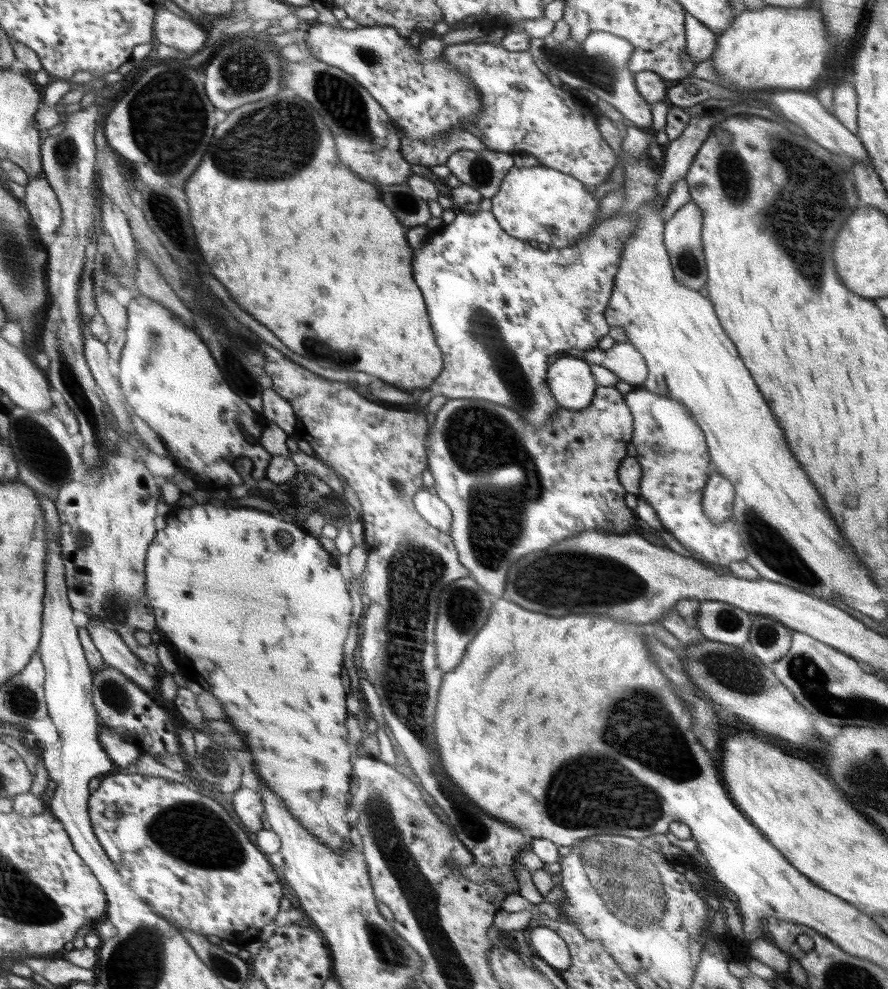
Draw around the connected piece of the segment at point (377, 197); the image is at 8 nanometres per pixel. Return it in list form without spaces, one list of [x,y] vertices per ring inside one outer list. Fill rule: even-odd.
[[[286,88],[282,90],[282,94],[276,94],[274,98],[252,102],[250,106],[242,106],[242,110],[229,111],[222,126],[218,126],[218,134],[214,134],[214,142],[210,142],[210,152],[206,152],[206,158],[202,158],[202,166],[198,165],[198,174],[194,174],[190,182],[185,182],[182,191],[188,198],[190,222],[202,258],[208,264],[208,272],[218,282],[222,282],[222,286],[228,290],[230,298],[236,304],[240,304],[260,324],[266,324],[266,328],[282,340],[290,350],[324,368],[328,364],[328,368],[350,368],[356,372],[360,370],[396,388],[408,392],[418,388],[423,392],[433,385],[442,372],[443,356],[436,344],[434,331],[430,328],[422,294],[412,280],[412,258],[410,258],[412,248],[406,242],[404,228],[394,213],[384,204],[380,190],[381,188],[376,184],[362,180],[353,170],[338,160],[334,137],[330,132],[326,132],[326,126],[318,116],[318,112],[306,100],[298,98],[296,94],[292,94],[292,90]],[[210,210],[212,210],[212,244],[210,244]]]

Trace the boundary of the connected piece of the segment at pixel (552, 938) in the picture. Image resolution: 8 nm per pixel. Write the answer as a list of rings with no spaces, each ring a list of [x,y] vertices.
[[[538,926],[531,931],[530,943],[535,954],[557,971],[568,970],[571,966],[571,954],[564,940],[554,930]]]

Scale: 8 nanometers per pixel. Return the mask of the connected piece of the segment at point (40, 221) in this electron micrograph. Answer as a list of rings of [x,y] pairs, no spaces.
[[[44,173],[29,179],[23,201],[33,216],[38,236],[46,246],[55,240],[62,224],[62,211],[57,195]]]

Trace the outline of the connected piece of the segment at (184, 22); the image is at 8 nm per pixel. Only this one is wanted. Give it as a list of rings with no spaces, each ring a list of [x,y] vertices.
[[[166,8],[158,10],[154,24],[158,42],[191,55],[203,49],[210,31],[209,26],[200,25],[192,19],[180,18]]]

